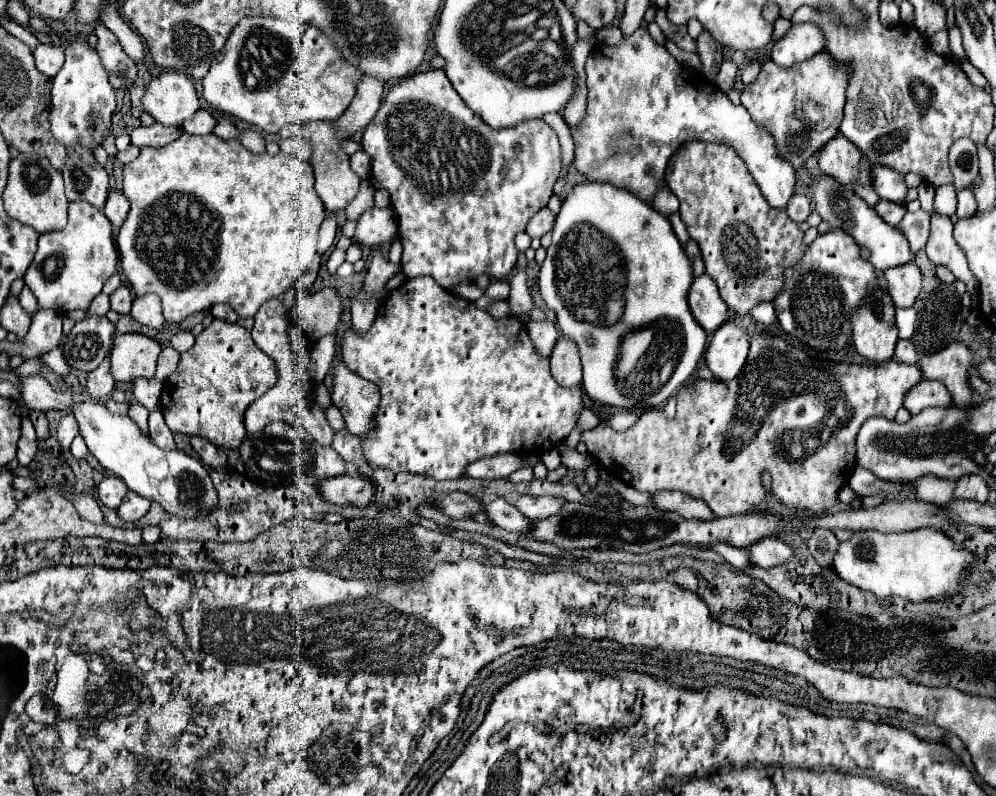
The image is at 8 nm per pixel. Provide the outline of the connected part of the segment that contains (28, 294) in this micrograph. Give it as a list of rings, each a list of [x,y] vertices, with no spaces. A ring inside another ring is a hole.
[[[24,286],[24,290],[22,290],[22,294],[20,294],[20,306],[30,314],[30,316],[34,316],[36,314],[36,310],[38,310],[38,302],[36,302],[36,296],[32,294],[32,290],[28,288],[28,286]]]

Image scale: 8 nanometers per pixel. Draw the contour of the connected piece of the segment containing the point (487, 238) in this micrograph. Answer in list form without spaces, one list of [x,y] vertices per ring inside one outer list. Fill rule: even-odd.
[[[444,70],[414,74],[390,88],[380,110],[362,134],[362,150],[372,160],[372,186],[390,194],[398,220],[398,240],[404,248],[400,260],[402,274],[406,280],[430,276],[448,292],[462,282],[476,282],[482,274],[488,274],[490,280],[506,280],[518,258],[514,246],[516,234],[524,232],[528,220],[548,204],[552,186],[562,170],[558,138],[544,120],[492,130],[464,106]],[[514,146],[520,146],[522,152],[516,154]],[[510,158],[518,158],[522,170],[518,176],[500,178]]]

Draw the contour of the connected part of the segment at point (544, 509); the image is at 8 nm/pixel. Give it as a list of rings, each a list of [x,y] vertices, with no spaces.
[[[520,496],[514,502],[514,508],[524,514],[528,520],[544,520],[552,514],[556,514],[562,508],[564,500],[552,498],[552,496],[542,496],[542,498],[532,498],[532,496]]]

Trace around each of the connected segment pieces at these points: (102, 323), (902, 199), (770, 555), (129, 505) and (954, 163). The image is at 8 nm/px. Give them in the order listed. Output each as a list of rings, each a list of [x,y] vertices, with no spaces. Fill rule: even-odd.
[[[86,316],[78,322],[64,340],[64,358],[70,368],[80,372],[94,372],[110,354],[114,342],[114,324],[104,318]]]
[[[876,164],[872,168],[872,184],[876,186],[876,192],[882,200],[892,200],[896,204],[906,204],[906,184],[904,184],[904,176],[898,174],[892,168],[880,166]]]
[[[764,538],[762,542],[756,542],[750,546],[752,562],[764,570],[784,566],[788,560],[792,560],[794,550],[786,546],[780,538]]]
[[[128,492],[118,508],[118,516],[124,520],[124,522],[138,522],[146,512],[150,510],[150,504],[148,500],[144,500],[142,496],[138,496],[136,492]]]
[[[958,140],[956,144],[952,144],[950,148],[950,170],[954,174],[954,188],[956,190],[964,190],[972,186],[972,180],[978,176],[978,152],[976,146],[972,144],[972,140]]]

